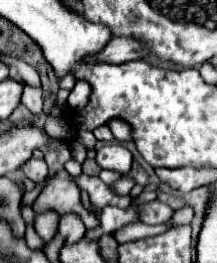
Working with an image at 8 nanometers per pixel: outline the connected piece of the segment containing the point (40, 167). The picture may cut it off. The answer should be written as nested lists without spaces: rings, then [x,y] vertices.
[[[29,158],[29,162],[25,162],[21,168],[23,168],[25,176],[29,180],[33,180],[33,182],[41,182],[41,180],[47,178],[47,164],[45,164],[45,160]]]

